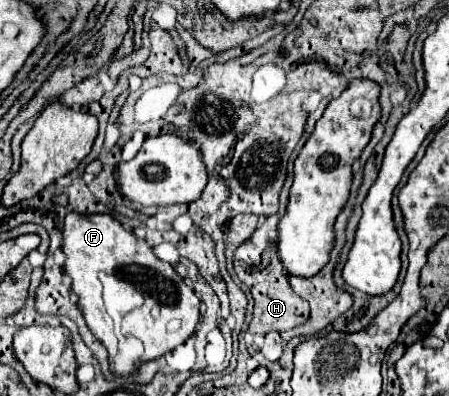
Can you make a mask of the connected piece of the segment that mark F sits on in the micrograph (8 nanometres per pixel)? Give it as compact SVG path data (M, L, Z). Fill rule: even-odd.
M69 212L65 216L65 228L63 228L63 246L61 250L67 254L65 260L65 274L71 276L73 280L73 292L79 296L79 308L85 316L85 322L89 330L103 342L103 346L109 350L109 356L113 358L119 350L117 336L113 332L113 320L105 312L105 302L103 302L103 286L99 280L99 272L115 274L123 278L125 282L133 284L141 296L145 298L145 304L141 306L141 312L145 312L149 318L157 318L157 324L165 326L165 344L159 348L157 342L151 342L149 348L145 348L143 360L155 360L161 350L171 352L177 346L185 344L191 334L195 332L195 326L199 322L199 298L195 292L185 284L185 280L175 272L175 268L159 258L155 258L153 250L145 240L135 238L133 232L125 230L121 222L117 222L111 214L77 214Z

